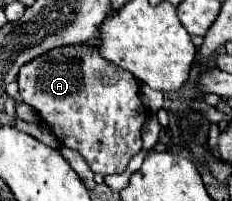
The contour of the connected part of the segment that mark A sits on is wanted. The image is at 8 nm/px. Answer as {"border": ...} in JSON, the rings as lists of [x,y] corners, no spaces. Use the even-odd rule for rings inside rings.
{"border":[[[85,44],[55,48],[25,64],[17,80],[23,102],[33,106],[41,120],[55,132],[57,140],[77,150],[95,174],[121,174],[129,160],[141,150],[141,126],[147,120],[147,110],[139,98],[139,82],[131,72],[121,70],[119,66],[101,58],[95,48]]]}

